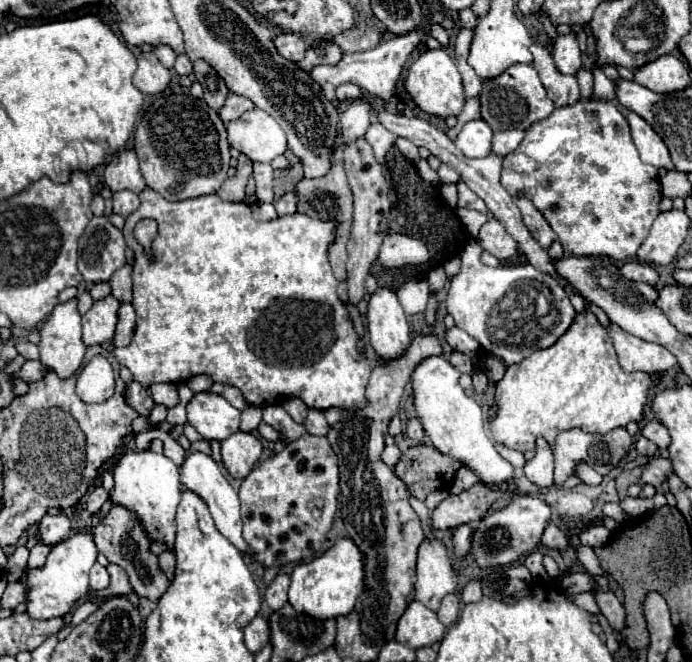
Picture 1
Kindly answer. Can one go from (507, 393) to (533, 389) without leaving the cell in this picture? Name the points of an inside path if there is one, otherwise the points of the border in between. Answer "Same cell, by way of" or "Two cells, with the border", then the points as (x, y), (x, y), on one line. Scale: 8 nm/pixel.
Same cell, by way of (520, 393)

